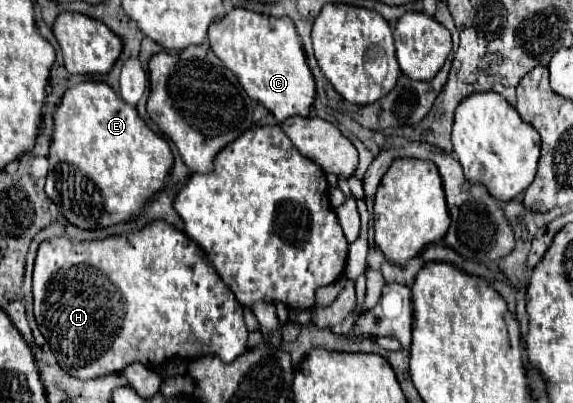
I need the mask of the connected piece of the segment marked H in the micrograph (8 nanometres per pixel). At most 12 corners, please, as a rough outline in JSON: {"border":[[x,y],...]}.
{"border":[[162,219],[46,239],[38,329],[78,379],[246,351],[242,305]]}

